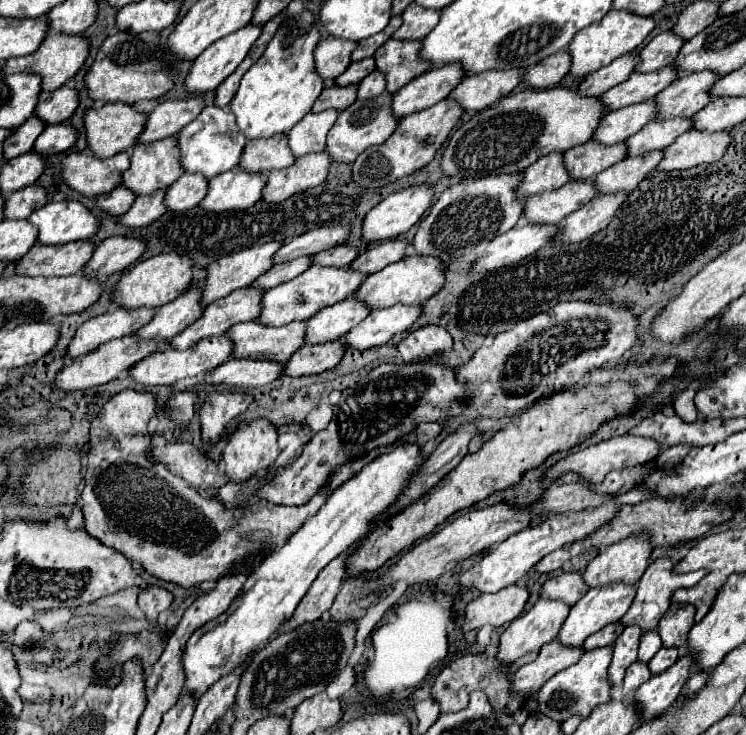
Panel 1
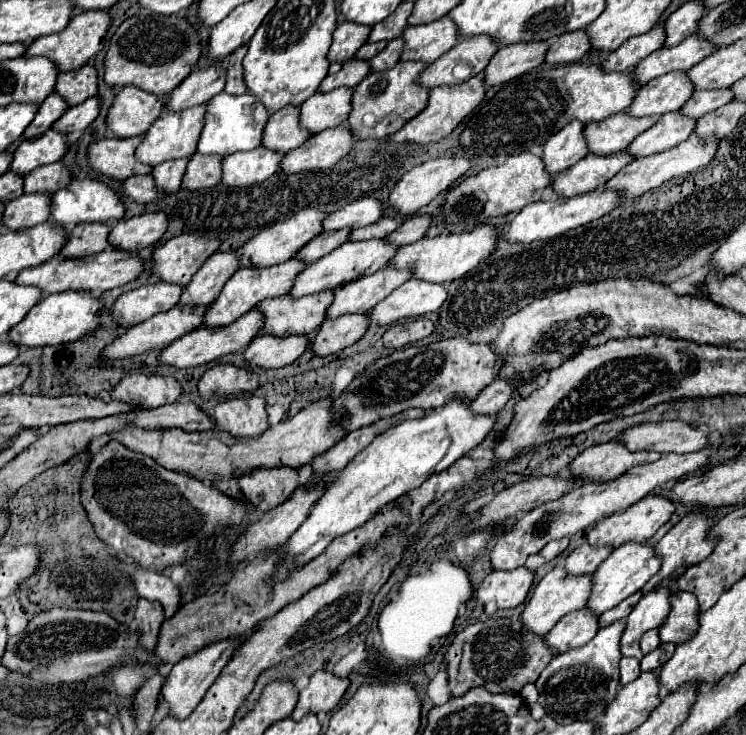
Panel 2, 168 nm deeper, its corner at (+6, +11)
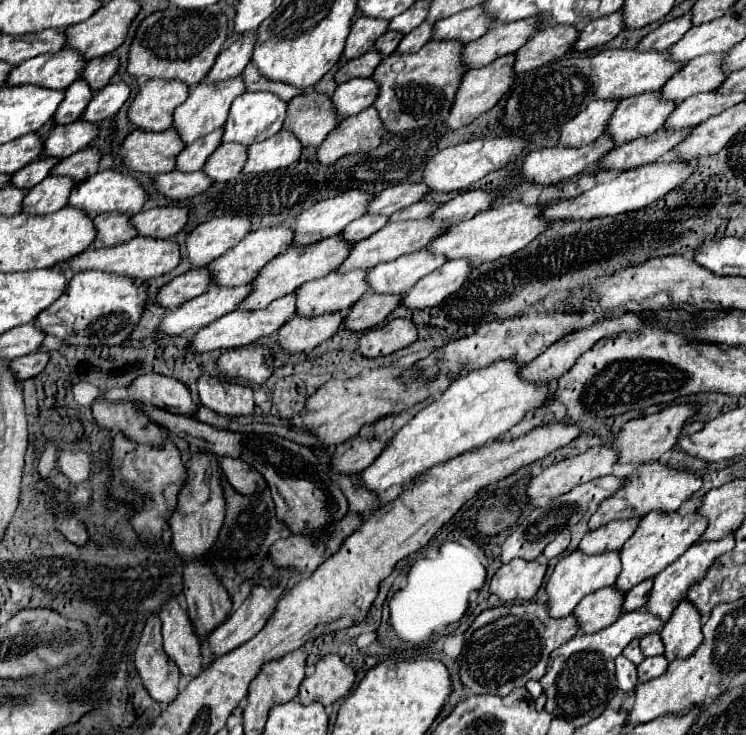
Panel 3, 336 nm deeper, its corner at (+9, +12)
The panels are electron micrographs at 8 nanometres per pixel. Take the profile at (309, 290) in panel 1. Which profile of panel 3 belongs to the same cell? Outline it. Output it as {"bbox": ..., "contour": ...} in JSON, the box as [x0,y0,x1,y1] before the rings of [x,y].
{"bbox":[337,220,449,274],"contour":[[[407,220],[407,222],[393,222],[393,224],[387,224],[383,226],[379,232],[375,232],[373,236],[353,244],[349,256],[343,260],[343,264],[337,266],[337,274],[343,272],[353,272],[353,270],[369,270],[377,264],[383,264],[383,262],[391,262],[391,260],[397,260],[399,256],[405,256],[405,254],[411,254],[415,250],[421,250],[425,248],[425,244],[437,236],[439,232],[443,232],[449,224],[429,224],[429,220]]]}

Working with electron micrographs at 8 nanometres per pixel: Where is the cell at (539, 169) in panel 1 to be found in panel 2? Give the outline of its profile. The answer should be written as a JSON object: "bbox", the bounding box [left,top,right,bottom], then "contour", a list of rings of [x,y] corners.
{"bbox":[542,121,588,173],"contour":[[[572,121],[572,125],[566,125],[564,129],[560,129],[560,133],[554,133],[544,143],[542,161],[548,173],[564,171],[588,155],[584,127],[586,125],[580,125],[580,121]]]}

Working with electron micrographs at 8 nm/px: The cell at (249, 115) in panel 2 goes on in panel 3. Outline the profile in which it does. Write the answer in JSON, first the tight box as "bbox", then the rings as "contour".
{"bbox":[221,92,287,146],"contour":[[[245,92],[229,108],[221,142],[249,146],[277,134],[283,126],[287,102],[269,92]]]}

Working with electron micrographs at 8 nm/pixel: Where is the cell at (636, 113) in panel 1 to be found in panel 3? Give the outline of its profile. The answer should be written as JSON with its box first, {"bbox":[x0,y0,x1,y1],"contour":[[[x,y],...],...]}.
{"bbox":[659,54,725,102],"contour":[[[725,54],[717,56],[699,56],[689,60],[681,70],[677,70],[665,86],[659,90],[659,100],[663,102],[681,102],[689,96],[711,92],[717,88],[721,80],[725,80],[721,72],[721,60]]]}

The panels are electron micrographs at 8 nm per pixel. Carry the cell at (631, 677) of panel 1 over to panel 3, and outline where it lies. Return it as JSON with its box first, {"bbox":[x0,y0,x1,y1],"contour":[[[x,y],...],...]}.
{"bbox":[615,656,637,692],"contour":[[[617,656],[615,666],[617,666],[619,688],[623,692],[631,692],[637,686],[637,668],[635,668],[635,664],[631,660],[627,660],[625,656]]]}

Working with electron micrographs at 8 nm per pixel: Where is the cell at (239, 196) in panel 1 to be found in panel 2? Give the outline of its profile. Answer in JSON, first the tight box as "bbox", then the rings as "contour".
{"bbox":[222,147,282,187],"contour":[[[256,147],[252,149],[252,153],[232,153],[232,157],[224,157],[222,183],[228,187],[262,183],[280,169],[282,159],[282,153],[266,147]]]}

